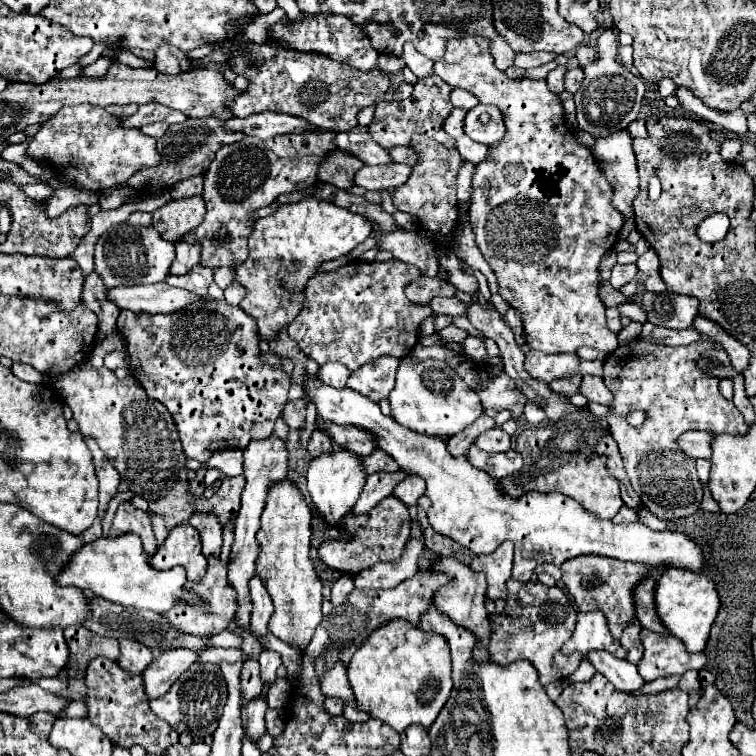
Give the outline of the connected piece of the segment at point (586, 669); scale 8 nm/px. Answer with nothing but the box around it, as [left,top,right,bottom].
[569,658,595,682]

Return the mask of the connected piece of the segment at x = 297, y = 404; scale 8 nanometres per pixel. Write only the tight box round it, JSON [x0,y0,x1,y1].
[283,398,307,432]

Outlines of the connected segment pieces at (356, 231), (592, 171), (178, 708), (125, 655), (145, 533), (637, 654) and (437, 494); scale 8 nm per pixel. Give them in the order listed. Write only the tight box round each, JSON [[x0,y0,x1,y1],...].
[[233,196,373,340],[435,36,625,354],[151,664,227,740],[117,640,153,674],[109,502,157,558],[621,618,643,664],[303,374,705,582]]

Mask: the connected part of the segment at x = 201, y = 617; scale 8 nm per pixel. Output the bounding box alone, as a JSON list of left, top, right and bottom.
[167,556,237,636]

